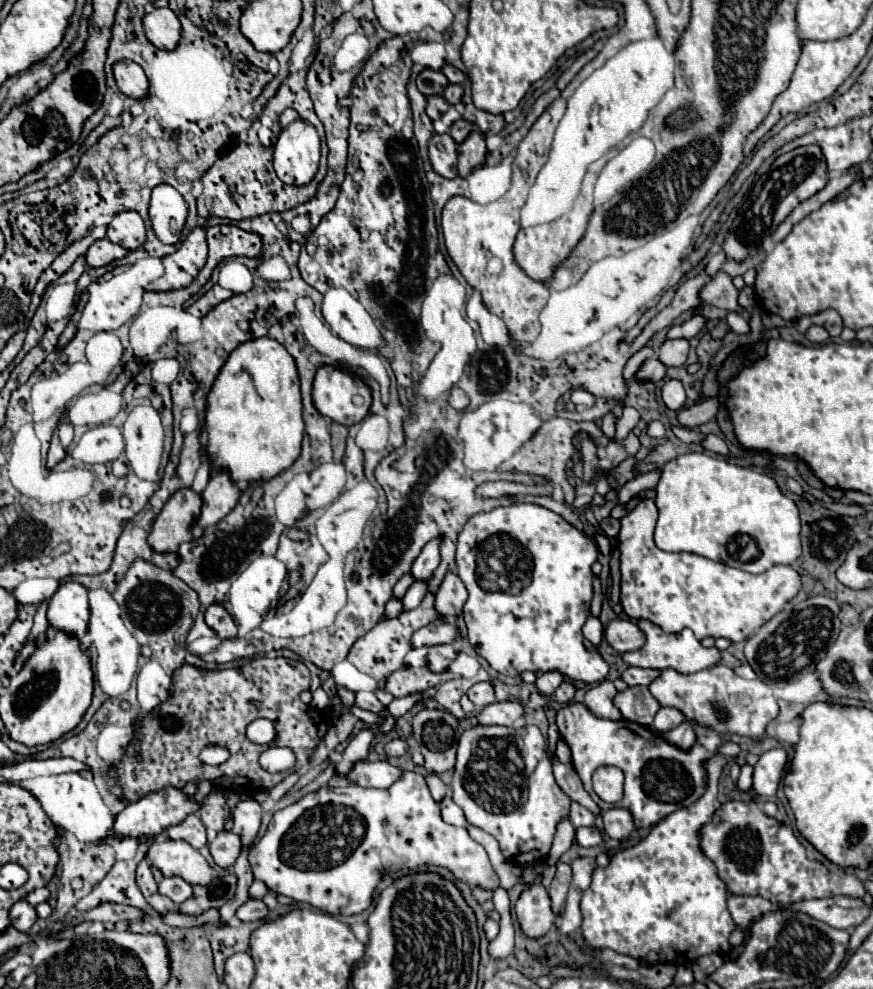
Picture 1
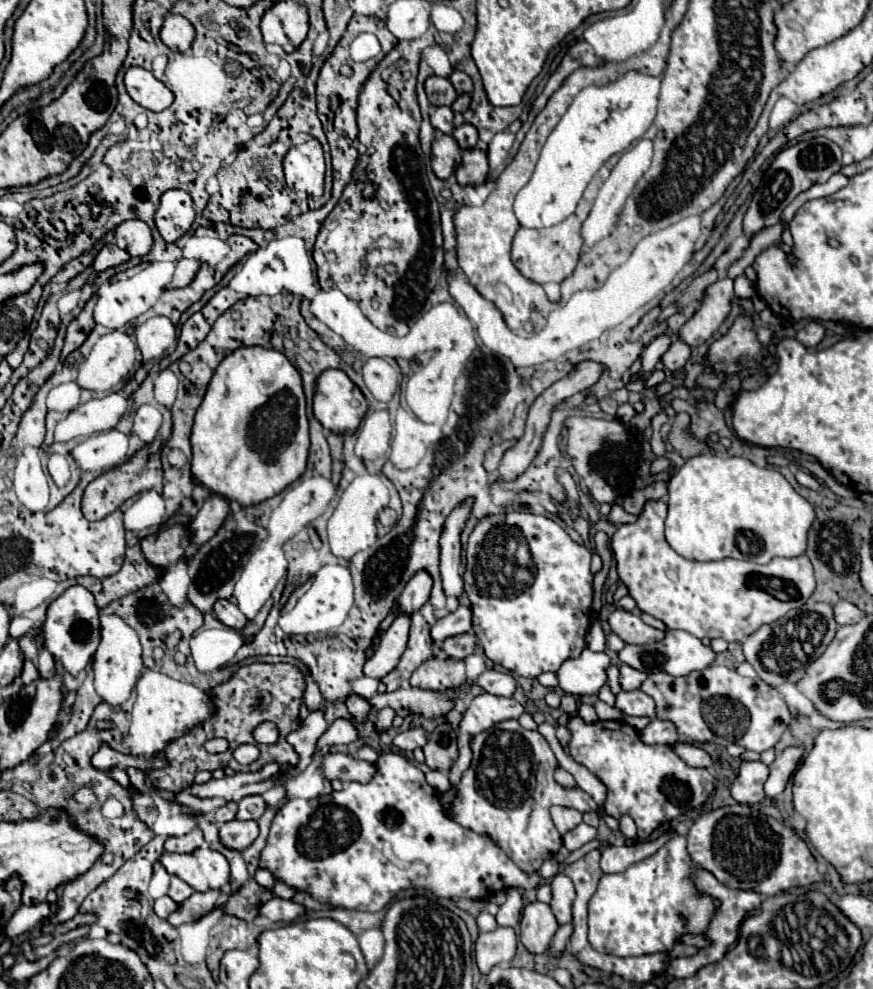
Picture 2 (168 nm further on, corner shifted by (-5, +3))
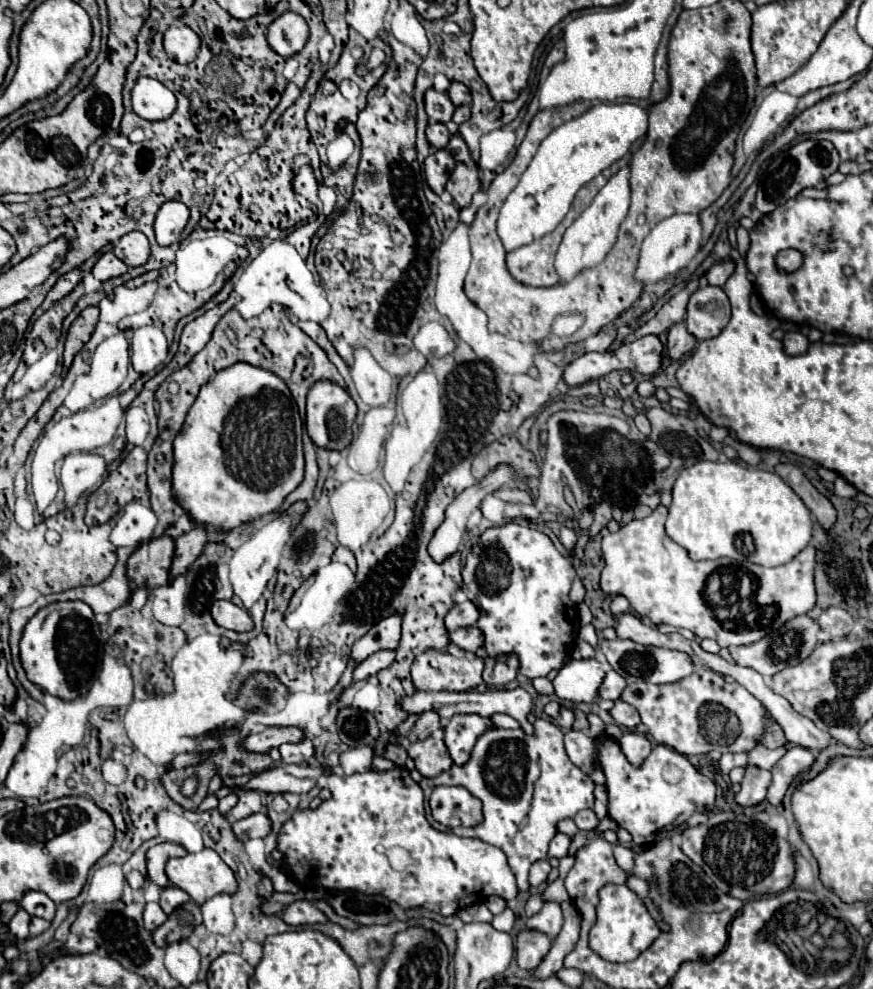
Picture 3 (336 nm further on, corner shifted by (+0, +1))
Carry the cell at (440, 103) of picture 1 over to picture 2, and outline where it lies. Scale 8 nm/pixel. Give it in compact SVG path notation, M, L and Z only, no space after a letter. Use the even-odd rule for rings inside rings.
M434 107L432 109L432 113L430 113L430 121L432 121L432 125L438 129L438 131L442 131L442 133L446 133L446 135L450 135L452 133L452 129L454 129L454 125L452 125L452 109L450 107Z

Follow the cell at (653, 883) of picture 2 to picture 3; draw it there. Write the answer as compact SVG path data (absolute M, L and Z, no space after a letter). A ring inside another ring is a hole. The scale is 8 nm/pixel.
M605 885L599 891L597 923L589 933L589 945L603 959L613 963L633 961L641 951L649 947L649 943L653 943L653 939L657 939L659 931L661 929L649 915L645 903L627 885Z

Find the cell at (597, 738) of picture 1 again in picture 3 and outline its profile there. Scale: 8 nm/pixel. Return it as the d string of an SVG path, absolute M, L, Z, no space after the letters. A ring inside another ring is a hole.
M601 735L597 741L597 765L607 777L609 793L609 817L633 837L635 845L649 845L657 831L673 825L677 827L695 811L705 813L713 809L715 803L715 783L701 775L685 755L673 751L671 747L657 745L641 767L629 765L625 755L621 755L619 743L613 737Z

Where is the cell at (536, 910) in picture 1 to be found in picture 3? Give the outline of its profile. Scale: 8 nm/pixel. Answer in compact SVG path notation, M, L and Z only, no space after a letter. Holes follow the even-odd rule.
M523 929L517 937L515 947L517 947L519 967L527 969L527 971L533 971L543 961L543 957L549 953L551 939L547 935L541 935L539 931Z

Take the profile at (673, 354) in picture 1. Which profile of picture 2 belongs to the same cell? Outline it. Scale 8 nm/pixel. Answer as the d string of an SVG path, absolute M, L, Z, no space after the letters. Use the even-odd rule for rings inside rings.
M724 277L714 285L710 285L694 317L682 325L680 339L690 347L698 347L704 341L708 341L730 313L732 297L734 297L734 281L730 277Z

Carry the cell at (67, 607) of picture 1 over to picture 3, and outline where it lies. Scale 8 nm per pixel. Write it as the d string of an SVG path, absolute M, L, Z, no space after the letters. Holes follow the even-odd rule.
M63 601L43 607L29 619L19 641L19 657L27 679L63 701L85 697L103 661L103 649L105 643L95 613L81 601Z

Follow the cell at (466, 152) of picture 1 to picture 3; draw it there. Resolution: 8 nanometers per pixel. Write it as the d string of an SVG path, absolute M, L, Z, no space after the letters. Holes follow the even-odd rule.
M459 163L455 167L451 179L447 181L445 189L451 193L451 197L453 197L453 201L457 203L459 209L469 207L471 195L479 191L479 169Z

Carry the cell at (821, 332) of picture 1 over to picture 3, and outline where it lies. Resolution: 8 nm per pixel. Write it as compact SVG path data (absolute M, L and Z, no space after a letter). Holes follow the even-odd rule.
M795 331L785 333L785 337L783 337L783 349L785 349L787 355L801 355L801 353L807 351L807 347L809 347L809 341L807 341L805 335L795 333Z

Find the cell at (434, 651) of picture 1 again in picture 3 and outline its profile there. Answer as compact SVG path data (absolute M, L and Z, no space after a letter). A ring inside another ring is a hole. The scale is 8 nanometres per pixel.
M475 625L451 631L451 633L449 633L449 639L451 639L451 643L459 645L461 649L465 649L465 651L473 651L473 653L475 653L475 651L483 645L483 641L485 641L481 629L475 627Z

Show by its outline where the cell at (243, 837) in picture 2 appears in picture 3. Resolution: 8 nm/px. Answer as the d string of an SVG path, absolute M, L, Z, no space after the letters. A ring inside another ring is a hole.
M255 813L241 821L235 821L233 831L241 841L249 841L253 837L267 837L271 831L271 819L267 817L267 813Z

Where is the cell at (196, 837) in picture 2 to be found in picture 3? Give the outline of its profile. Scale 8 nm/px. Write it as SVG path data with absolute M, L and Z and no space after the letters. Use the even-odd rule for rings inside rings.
M159 843L159 845L151 847L147 851L147 877L149 877L149 881L153 881L161 889L169 887L169 879L167 879L167 875L163 875L163 871L165 871L163 867L165 867L167 859L185 857L185 855L187 855L187 851L177 843Z

